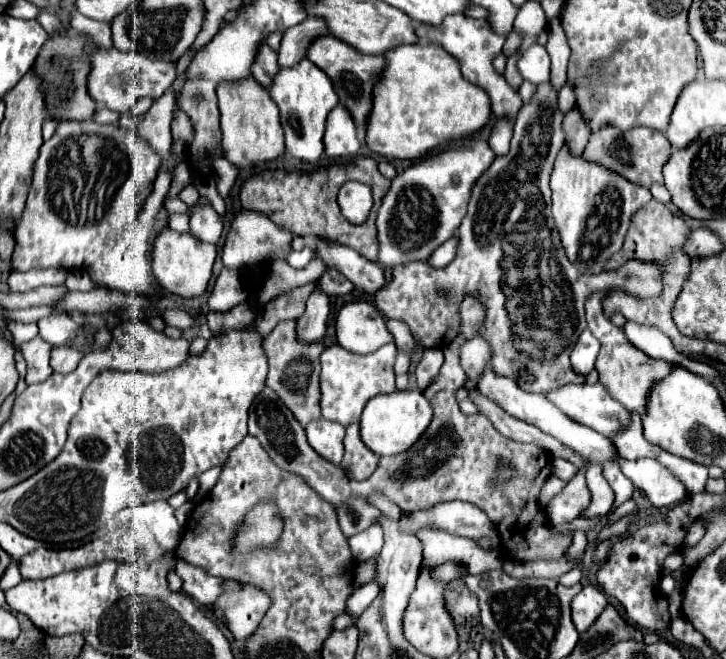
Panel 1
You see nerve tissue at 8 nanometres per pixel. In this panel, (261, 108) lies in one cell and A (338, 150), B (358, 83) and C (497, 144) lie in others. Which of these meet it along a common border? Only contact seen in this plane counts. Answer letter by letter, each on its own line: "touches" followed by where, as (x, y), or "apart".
A: apart
B: apart
C: apart

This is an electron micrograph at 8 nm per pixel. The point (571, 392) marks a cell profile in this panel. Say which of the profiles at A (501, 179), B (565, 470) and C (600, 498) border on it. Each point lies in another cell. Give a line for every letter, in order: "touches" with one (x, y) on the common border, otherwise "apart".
A: touches (564, 385)
B: apart
C: apart

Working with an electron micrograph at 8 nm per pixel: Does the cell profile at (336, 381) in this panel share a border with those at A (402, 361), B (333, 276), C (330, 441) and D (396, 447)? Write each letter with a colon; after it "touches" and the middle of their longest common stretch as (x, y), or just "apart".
A: touches (394, 362)
B: apart
C: touches (334, 422)
D: touches (371, 398)

